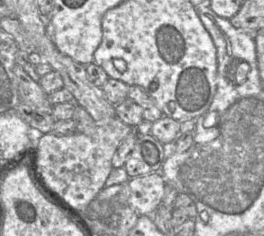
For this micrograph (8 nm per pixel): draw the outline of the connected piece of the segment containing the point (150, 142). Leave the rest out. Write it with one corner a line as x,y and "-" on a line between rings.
137,134
135,146
124,165
129,178
159,172
164,162
163,145
152,135

